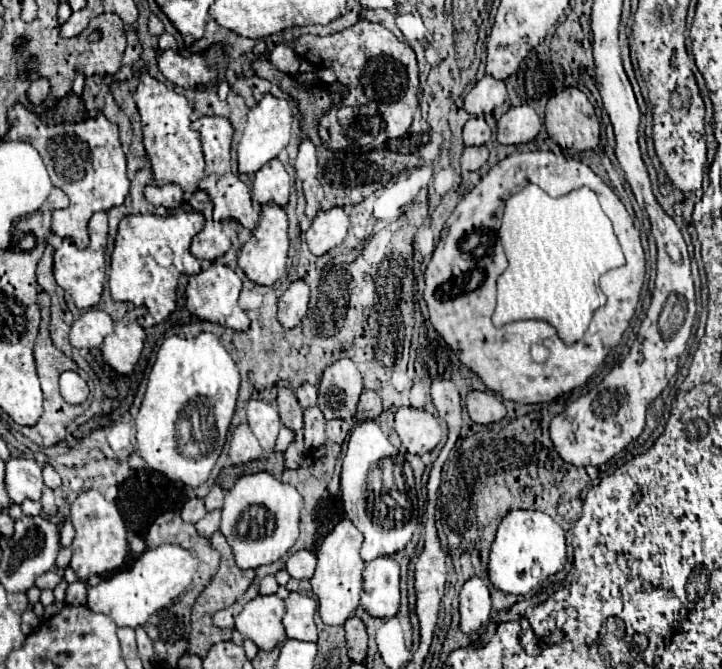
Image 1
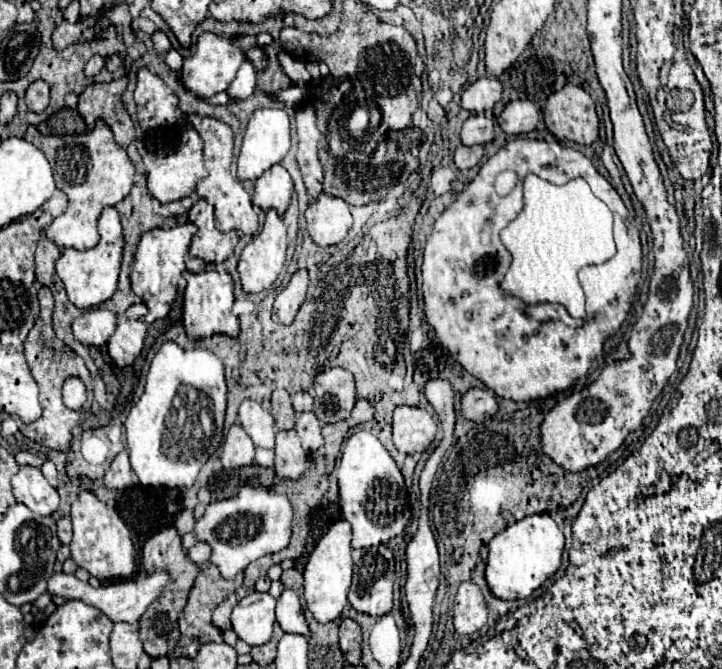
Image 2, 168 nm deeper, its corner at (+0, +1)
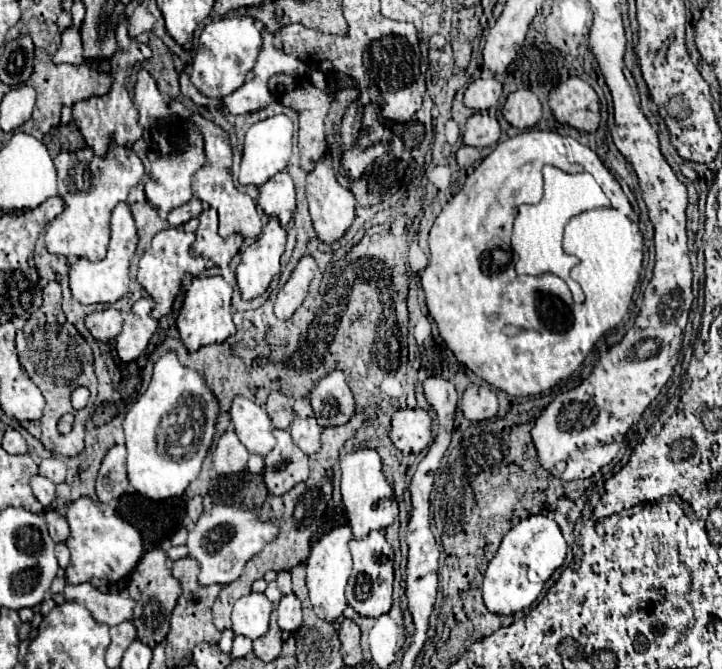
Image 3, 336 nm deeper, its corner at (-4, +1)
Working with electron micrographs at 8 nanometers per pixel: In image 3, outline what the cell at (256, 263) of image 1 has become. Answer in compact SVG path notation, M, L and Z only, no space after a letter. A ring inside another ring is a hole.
M270 217L258 239L241 253L240 265L236 267L236 281L242 299L250 301L262 295L274 275L280 273L280 257L286 245L286 231L276 217Z

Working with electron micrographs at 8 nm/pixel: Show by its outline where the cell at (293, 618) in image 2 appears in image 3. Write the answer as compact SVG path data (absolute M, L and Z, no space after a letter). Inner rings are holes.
M286 595L278 603L278 627L282 631L296 631L302 625L302 607L296 595Z

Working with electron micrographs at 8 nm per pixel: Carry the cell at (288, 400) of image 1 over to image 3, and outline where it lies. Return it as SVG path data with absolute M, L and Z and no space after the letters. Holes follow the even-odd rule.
M274 391L268 395L268 401L266 401L266 409L268 409L268 415L272 419L272 425L276 429L288 429L290 427L290 421L294 417L294 411L292 411L292 399L286 397L284 393L280 391Z

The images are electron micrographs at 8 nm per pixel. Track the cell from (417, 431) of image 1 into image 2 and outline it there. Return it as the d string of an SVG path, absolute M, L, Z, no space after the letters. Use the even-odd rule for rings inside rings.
M408 405L394 409L392 435L394 435L394 445L402 453L414 455L426 451L436 437L436 429L438 427L426 409Z

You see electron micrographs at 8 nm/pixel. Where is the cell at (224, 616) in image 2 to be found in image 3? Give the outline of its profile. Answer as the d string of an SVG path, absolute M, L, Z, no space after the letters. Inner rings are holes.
M356 413L356 415L354 415L346 425L342 425L342 427L326 427L326 429L322 431L322 437L320 437L322 449L310 457L310 477L308 477L304 483L298 485L300 489L292 489L292 491L286 493L282 499L280 499L280 497L268 497L268 499L264 501L264 505L262 505L260 511L258 511L258 517L260 517L260 521L274 521L274 523L278 525L280 533L278 533L278 537L276 537L274 541L270 541L260 553L256 553L256 555L244 565L242 575L240 575L234 583L226 585L226 587L220 591L220 595L218 595L216 603L214 603L214 609L212 609L214 625L216 625L220 631L232 627L232 623L230 623L230 613L232 613L234 603L236 603L242 595L248 595L252 583L254 583L256 579L262 579L268 569L274 569L274 571L290 571L292 567L306 563L306 559L308 559L308 555L310 555L310 539L312 539L314 533L318 531L318 527L320 527L320 523L322 523L322 515L324 515L324 511L326 511L326 505L328 505L328 501L332 499L332 465L334 465L336 459L338 459L340 447L344 447L346 439L352 439L352 437L354 437L356 429L358 429L362 423L364 423L364 417L362 417L360 413Z

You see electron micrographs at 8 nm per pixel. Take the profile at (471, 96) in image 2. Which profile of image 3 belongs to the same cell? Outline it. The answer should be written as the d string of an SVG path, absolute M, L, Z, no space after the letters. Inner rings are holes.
M480 77L472 81L464 93L464 105L470 109L490 109L498 105L498 99L502 95L502 83L494 77Z

